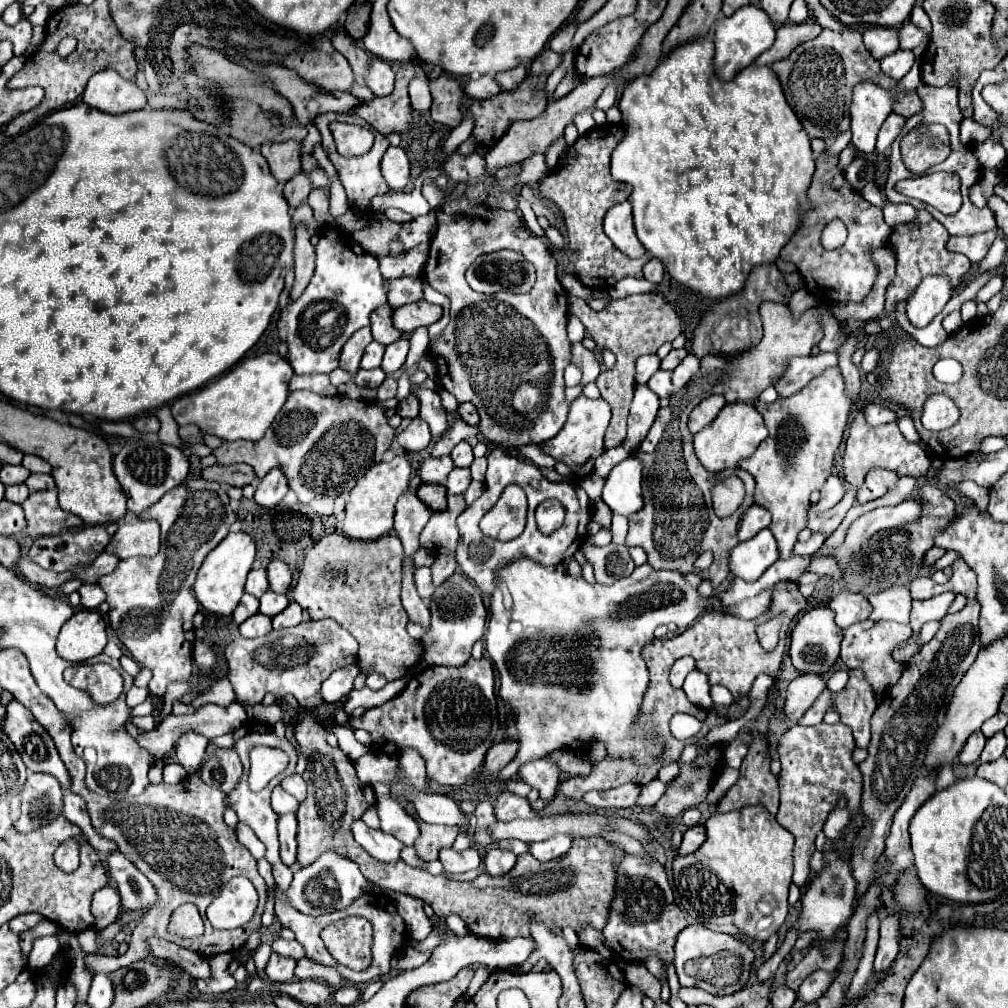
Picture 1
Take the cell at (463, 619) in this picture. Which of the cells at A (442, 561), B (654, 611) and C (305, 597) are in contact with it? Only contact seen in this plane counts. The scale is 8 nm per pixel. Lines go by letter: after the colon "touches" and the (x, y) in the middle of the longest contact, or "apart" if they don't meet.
A: touches (446, 580)
B: touches (486, 621)
C: touches (423, 649)

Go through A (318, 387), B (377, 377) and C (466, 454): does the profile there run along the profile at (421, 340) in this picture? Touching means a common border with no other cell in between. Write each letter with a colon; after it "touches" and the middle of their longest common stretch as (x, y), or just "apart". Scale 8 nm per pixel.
A: apart
B: apart
C: apart

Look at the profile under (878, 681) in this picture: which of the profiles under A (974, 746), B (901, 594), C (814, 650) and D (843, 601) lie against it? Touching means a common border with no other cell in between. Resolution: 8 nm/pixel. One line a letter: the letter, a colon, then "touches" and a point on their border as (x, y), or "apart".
A: apart
B: touches (887, 620)
C: touches (840, 643)
D: touches (856, 622)

